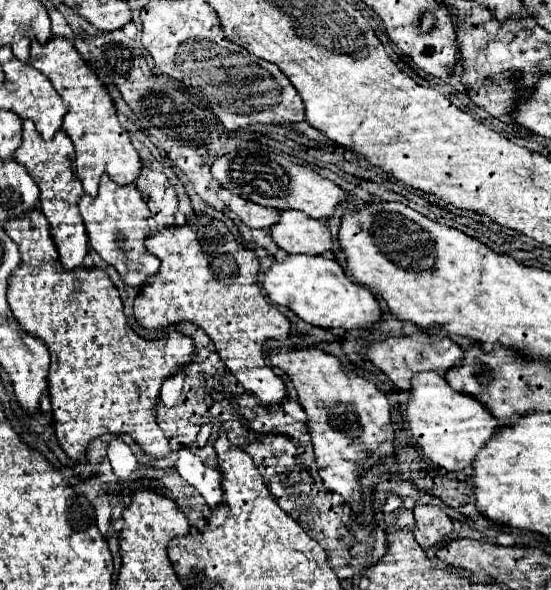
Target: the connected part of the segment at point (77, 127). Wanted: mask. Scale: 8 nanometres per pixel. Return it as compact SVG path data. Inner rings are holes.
M51 38L45 46L33 40L30 46L29 62L33 68L37 68L41 74L45 74L51 80L57 94L69 106L69 112L63 116L61 130L73 140L75 158L77 158L75 162L77 176L83 184L85 194L89 194L91 198L97 196L99 178L103 174L107 174L111 180L115 180L121 186L135 184L143 168L139 152L131 144L127 132L121 128L117 120L117 110L105 86L85 66L79 52L65 38Z

